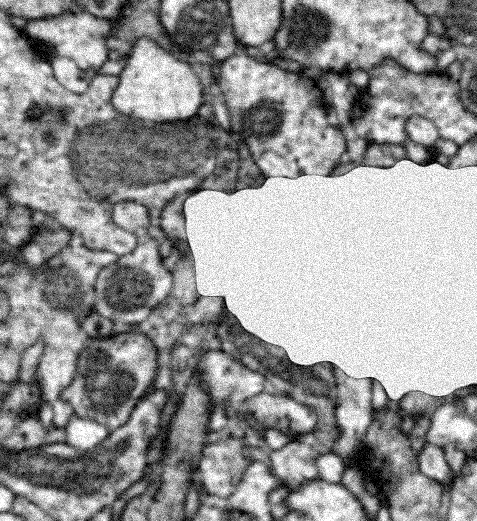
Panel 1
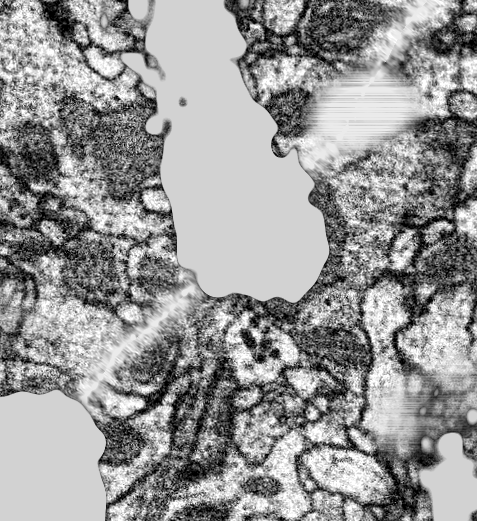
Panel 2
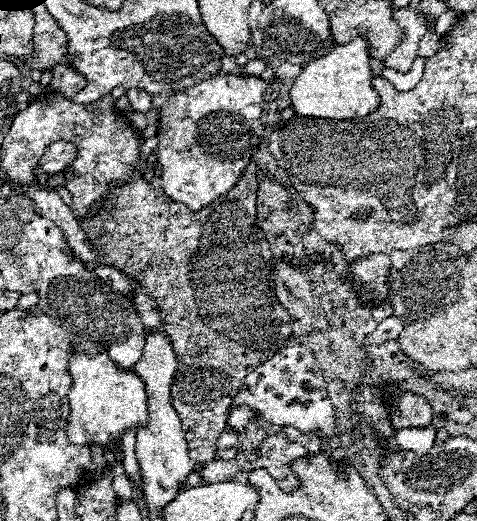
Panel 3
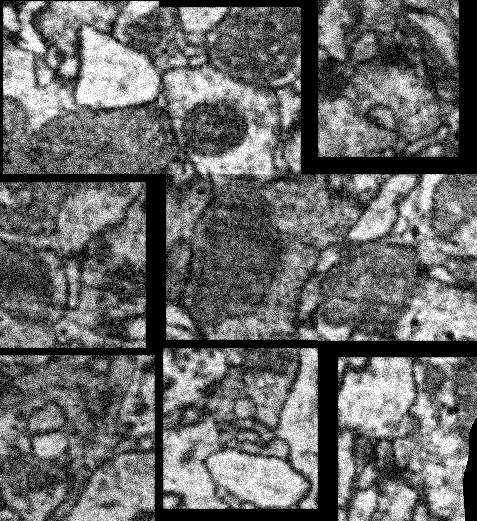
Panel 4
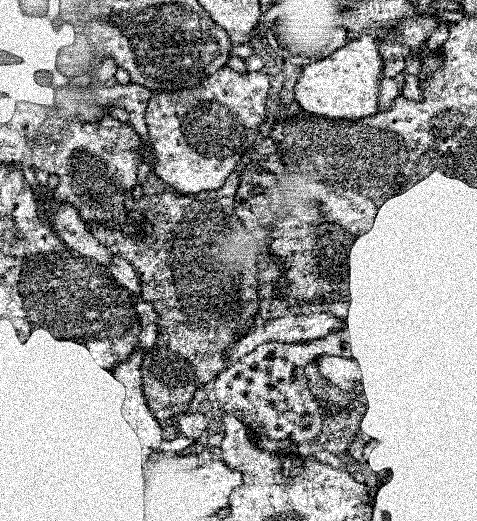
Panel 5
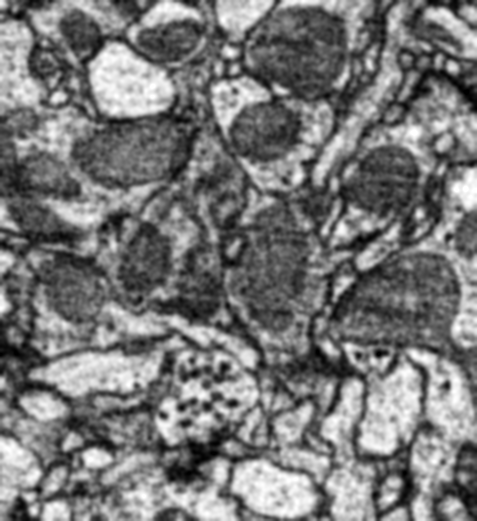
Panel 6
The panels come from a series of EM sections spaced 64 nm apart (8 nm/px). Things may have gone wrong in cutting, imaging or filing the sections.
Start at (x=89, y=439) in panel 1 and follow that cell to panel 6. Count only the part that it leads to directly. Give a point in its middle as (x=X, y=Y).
(x=95, y=457)

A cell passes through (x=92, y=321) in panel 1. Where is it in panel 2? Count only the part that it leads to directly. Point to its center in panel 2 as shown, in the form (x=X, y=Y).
(x=130, y=313)

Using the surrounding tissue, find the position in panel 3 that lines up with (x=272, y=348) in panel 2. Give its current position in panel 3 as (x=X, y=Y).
(x=268, y=385)

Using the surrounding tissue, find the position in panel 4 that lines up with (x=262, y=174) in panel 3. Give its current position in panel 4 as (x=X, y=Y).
(x=176, y=166)

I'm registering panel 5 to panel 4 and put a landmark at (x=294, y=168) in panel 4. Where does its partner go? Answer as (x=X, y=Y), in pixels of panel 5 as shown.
(x=132, y=165)

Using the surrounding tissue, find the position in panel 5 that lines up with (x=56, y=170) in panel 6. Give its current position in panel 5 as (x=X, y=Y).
(x=420, y=170)

